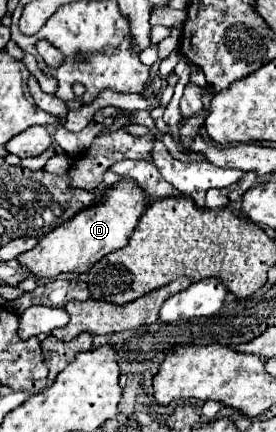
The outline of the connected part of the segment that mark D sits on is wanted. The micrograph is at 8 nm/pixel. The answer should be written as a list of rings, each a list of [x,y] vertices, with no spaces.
[[[121,177],[115,185],[101,189],[99,205],[91,205],[91,209],[83,209],[71,217],[71,221],[59,225],[43,239],[39,239],[37,247],[19,255],[19,263],[27,267],[37,277],[55,277],[59,273],[85,273],[89,271],[101,257],[107,253],[121,249],[127,245],[129,235],[137,227],[139,217],[149,207],[149,197],[131,181],[131,177]]]

